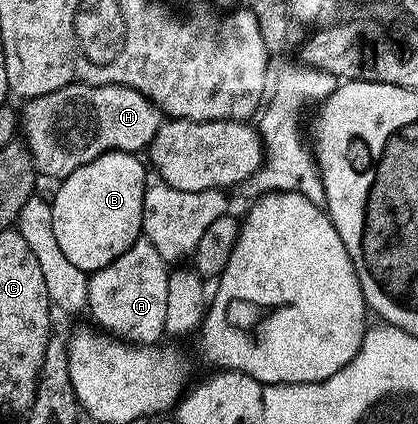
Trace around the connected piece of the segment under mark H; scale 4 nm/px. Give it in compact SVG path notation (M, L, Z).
M70 84L53 92L53 98L51 92L44 96L32 96L24 103L27 105L21 108L21 136L31 151L35 166L41 166L44 177L62 178L73 174L73 170L69 170L67 158L63 158L63 154L55 146L51 146L51 104L55 112L57 104L65 104L69 102L69 98L93 104L99 118L99 146L103 146L105 151L107 146L117 146L117 152L136 154L142 153L142 148L143 151L150 149L153 138L165 119L157 105L145 94L120 84Z

